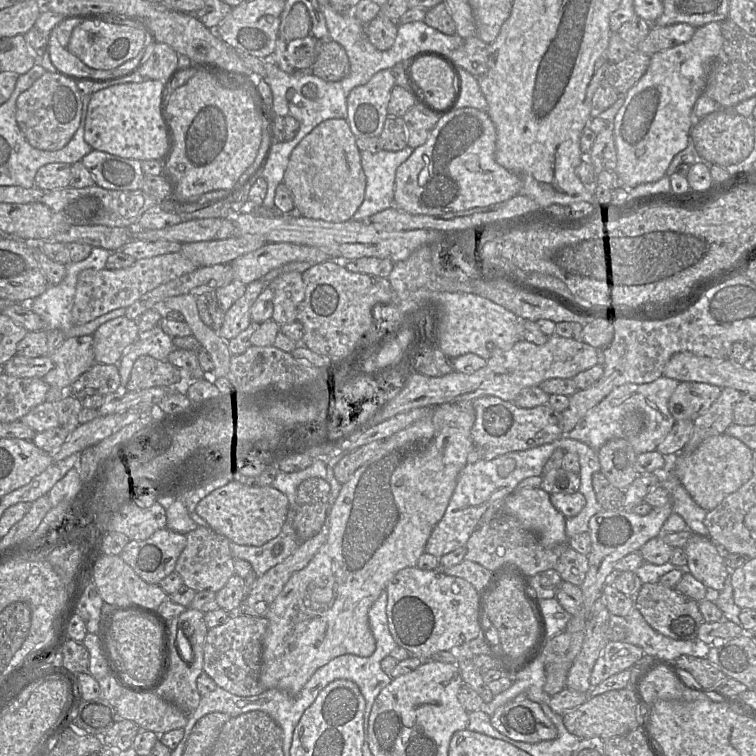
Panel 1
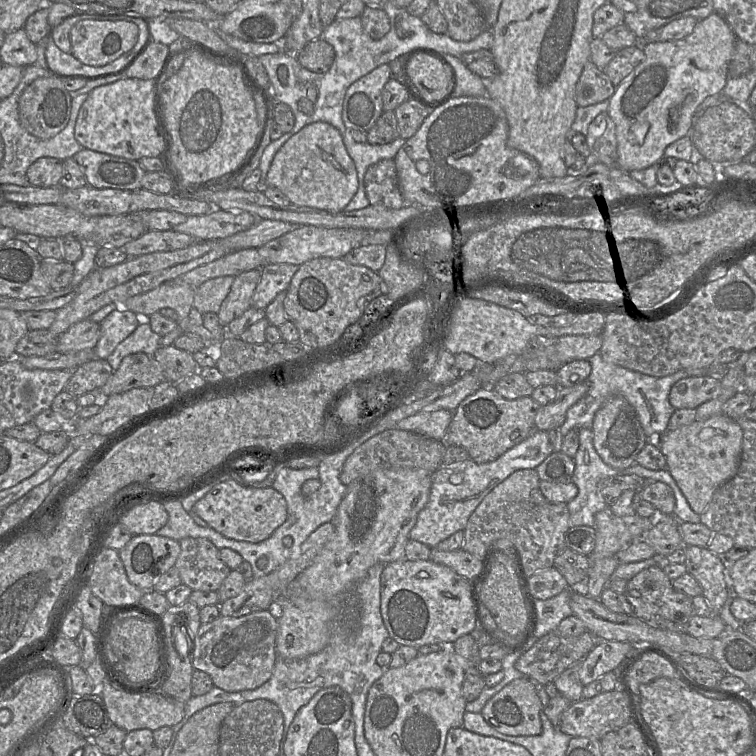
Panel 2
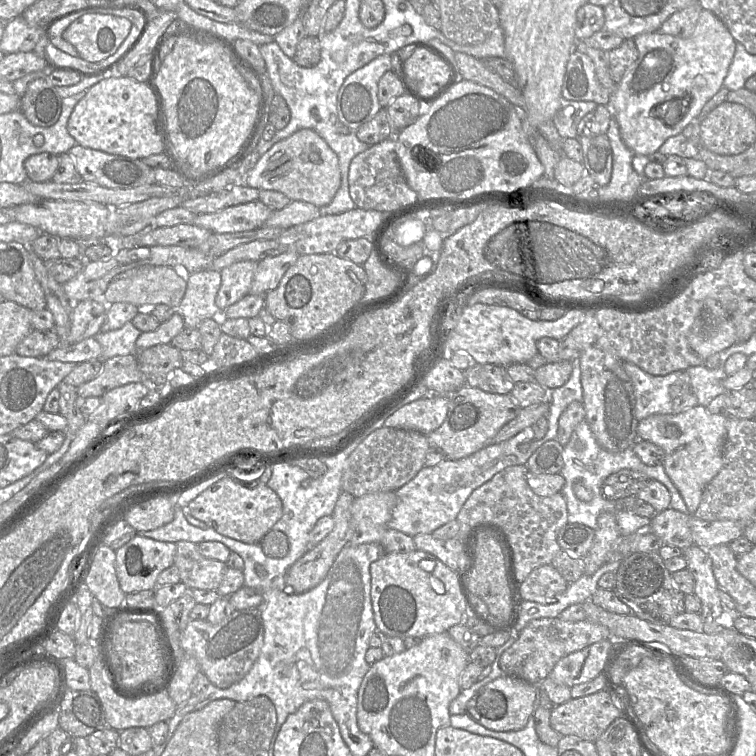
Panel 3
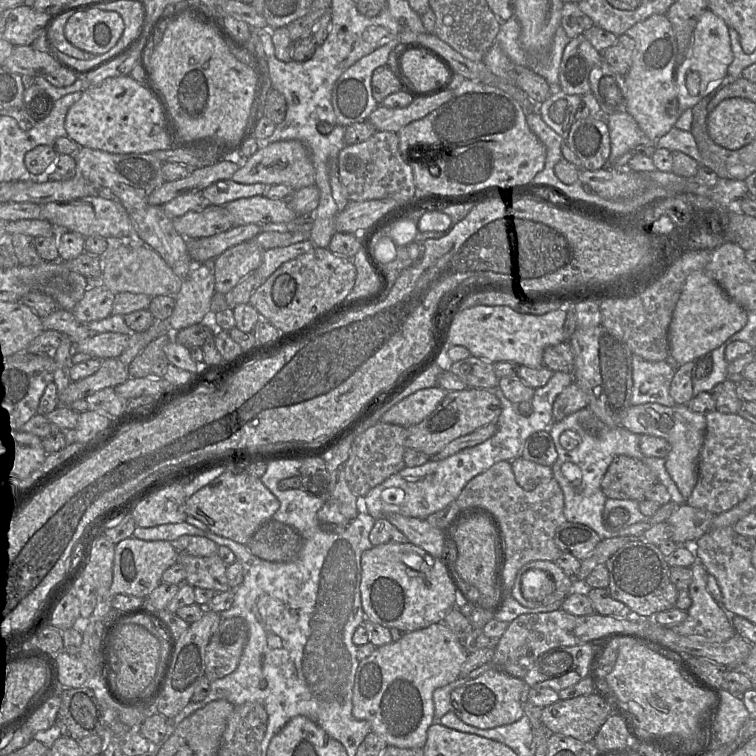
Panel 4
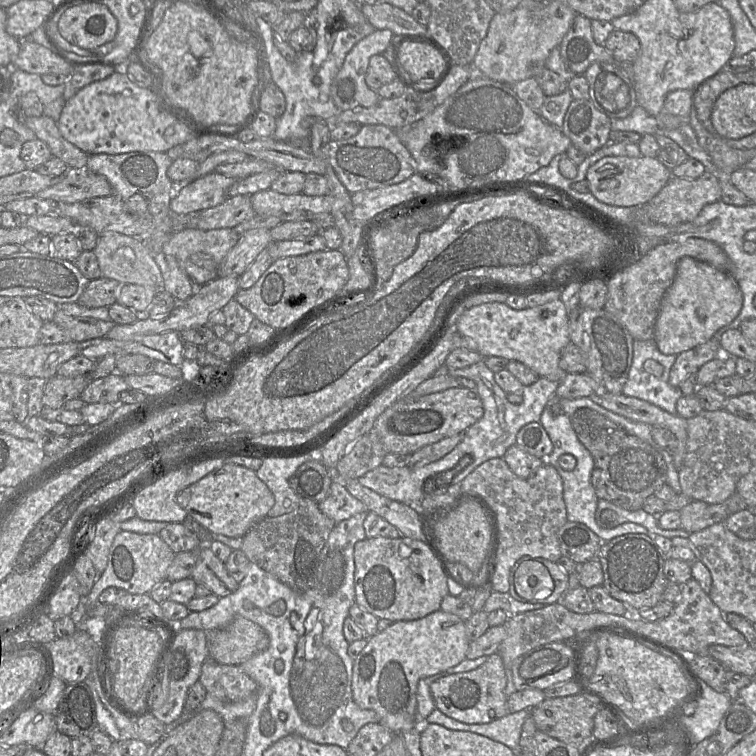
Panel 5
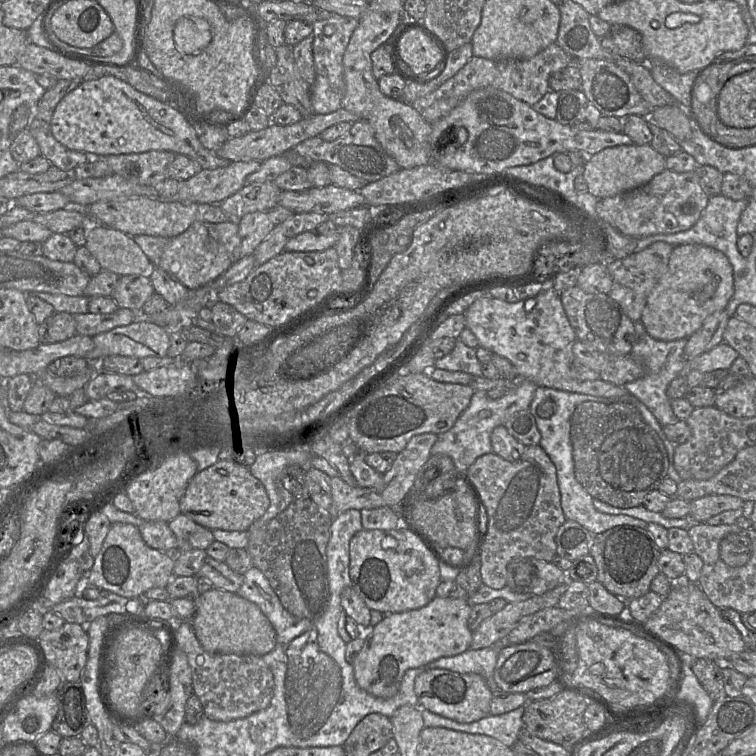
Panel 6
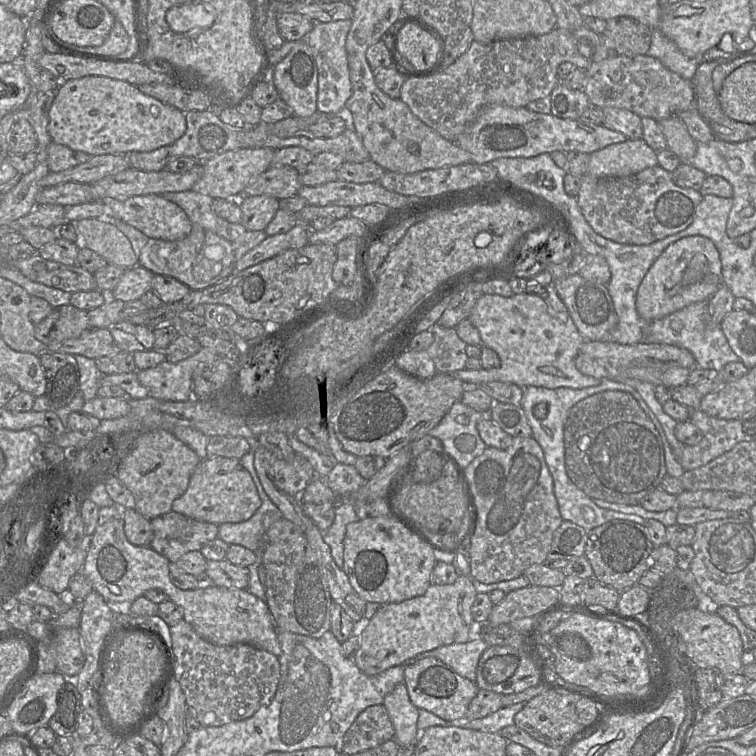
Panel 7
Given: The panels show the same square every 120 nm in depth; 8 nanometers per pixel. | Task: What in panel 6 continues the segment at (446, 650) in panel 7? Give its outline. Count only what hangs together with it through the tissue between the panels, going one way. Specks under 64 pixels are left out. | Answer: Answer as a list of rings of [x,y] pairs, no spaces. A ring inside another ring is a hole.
[[[492,647],[478,650],[469,648],[455,656],[441,657],[424,666],[426,670],[442,668],[459,673],[475,673],[482,676],[492,692],[501,690],[495,683],[493,671],[497,662],[498,652]]]

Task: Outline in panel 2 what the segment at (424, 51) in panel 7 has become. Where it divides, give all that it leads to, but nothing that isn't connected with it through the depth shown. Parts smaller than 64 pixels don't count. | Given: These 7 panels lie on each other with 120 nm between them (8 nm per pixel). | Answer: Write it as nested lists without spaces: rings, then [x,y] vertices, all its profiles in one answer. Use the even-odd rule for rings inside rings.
[[[418,53],[409,60],[407,72],[420,94],[428,101],[438,103],[449,95],[450,74],[437,58]]]

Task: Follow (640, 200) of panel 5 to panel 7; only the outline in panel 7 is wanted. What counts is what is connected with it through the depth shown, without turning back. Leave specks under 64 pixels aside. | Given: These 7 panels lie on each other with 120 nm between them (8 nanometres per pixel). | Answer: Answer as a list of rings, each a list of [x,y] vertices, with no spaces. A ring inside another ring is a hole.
[[[627,139],[591,153],[587,175],[627,177],[657,165],[656,151],[643,139]]]

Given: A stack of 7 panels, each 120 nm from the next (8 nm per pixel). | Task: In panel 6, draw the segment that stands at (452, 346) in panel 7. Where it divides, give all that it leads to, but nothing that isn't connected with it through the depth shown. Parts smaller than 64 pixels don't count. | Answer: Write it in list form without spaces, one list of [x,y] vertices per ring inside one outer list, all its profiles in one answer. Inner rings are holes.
[[[457,339],[453,350],[436,359],[435,367],[448,371],[460,371],[473,376],[482,376],[482,362],[477,358],[476,349]]]

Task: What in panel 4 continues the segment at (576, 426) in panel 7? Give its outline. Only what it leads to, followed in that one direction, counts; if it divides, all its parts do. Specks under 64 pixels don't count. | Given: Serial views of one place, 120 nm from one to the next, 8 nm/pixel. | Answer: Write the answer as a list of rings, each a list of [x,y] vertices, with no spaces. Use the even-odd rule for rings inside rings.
[[[620,455],[609,465],[601,489],[608,499],[641,501],[646,491],[656,483],[655,474],[642,460]]]

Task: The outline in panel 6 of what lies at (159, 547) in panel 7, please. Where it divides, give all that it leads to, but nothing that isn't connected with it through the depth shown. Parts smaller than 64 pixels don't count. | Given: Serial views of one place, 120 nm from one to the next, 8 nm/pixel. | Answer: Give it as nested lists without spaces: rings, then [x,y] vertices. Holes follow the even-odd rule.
[[[182,513],[169,521],[168,526],[176,536],[177,552],[192,549],[205,550],[215,540],[210,529],[196,523]]]

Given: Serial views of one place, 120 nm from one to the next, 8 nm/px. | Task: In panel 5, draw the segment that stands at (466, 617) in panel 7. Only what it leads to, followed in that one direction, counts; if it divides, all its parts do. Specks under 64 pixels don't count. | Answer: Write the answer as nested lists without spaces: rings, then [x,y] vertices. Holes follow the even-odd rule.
[[[441,609],[417,620],[392,622],[385,630],[369,637],[367,645],[354,660],[352,671],[354,702],[362,709],[375,711],[379,722],[394,734],[405,732],[415,724],[419,680],[459,664],[466,659],[469,646],[465,622]]]

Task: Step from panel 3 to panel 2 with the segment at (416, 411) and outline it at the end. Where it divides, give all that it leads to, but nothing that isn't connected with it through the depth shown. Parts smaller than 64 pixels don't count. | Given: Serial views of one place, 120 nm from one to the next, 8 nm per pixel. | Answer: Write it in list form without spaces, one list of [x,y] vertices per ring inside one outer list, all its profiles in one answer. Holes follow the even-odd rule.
[[[435,410],[419,412],[396,425],[395,429],[411,431],[435,440],[442,440],[452,420],[453,411]]]

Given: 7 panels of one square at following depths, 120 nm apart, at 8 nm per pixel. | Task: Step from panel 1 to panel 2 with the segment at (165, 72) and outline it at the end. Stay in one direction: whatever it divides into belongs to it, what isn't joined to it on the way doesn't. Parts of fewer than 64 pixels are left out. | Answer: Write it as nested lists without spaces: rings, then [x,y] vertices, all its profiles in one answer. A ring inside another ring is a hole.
[[[153,41],[128,69],[126,76],[142,80],[159,80],[172,57],[173,51],[170,51],[168,45],[160,41]]]

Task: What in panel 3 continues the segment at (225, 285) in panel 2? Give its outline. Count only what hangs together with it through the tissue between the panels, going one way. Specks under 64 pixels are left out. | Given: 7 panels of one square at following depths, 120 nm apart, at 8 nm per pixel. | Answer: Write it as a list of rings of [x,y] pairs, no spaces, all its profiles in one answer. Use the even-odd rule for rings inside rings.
[[[205,269],[185,274],[187,288],[175,312],[183,317],[184,327],[198,328],[206,319],[218,320],[222,316],[215,299],[221,286],[220,271]]]

